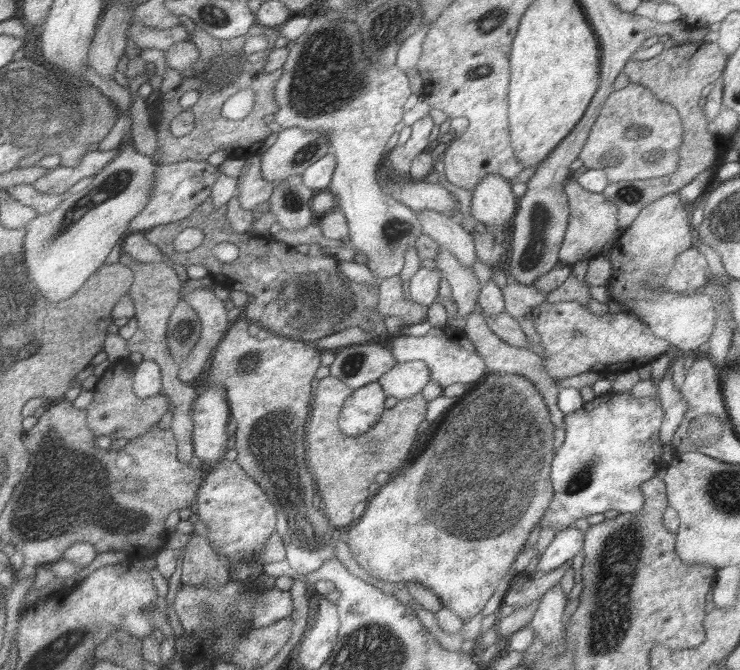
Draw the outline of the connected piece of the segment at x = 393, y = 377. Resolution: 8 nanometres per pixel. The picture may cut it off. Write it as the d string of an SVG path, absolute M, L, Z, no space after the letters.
M415 360L415 362L395 364L377 382L381 384L387 398L393 396L401 402L419 394L427 386L429 380L431 380L431 372L427 370L427 366Z

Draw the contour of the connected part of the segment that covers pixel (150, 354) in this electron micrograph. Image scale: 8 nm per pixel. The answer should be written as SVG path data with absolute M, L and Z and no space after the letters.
M127 254L119 256L119 264L127 266L133 270L133 284L131 284L131 300L135 304L135 320L137 320L137 330L135 334L127 340L125 348L129 354L139 352L143 360L151 360L159 366L161 370L161 392L159 396L165 396L173 404L173 422L171 430L177 440L177 458L181 462L189 462L193 456L193 418L191 418L191 406L199 394L199 390L193 384L185 384L179 380L179 364L173 362L169 348L167 348L167 324L173 308L181 300L181 288L183 282L177 278L177 274L169 268L169 264L153 262L153 264L141 264L137 260L131 260Z

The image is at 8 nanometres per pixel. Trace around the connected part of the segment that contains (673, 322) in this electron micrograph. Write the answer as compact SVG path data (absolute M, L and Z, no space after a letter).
M659 196L639 212L631 226L613 244L609 254L611 278L605 286L611 300L621 302L627 312L633 312L645 320L657 338L675 344L675 348L685 354L697 350L713 334L717 316L715 300L709 294L663 294L661 290L651 288L649 282L661 282L671 270L675 256L695 246L695 236L695 228L691 226L685 204L679 200L679 196Z

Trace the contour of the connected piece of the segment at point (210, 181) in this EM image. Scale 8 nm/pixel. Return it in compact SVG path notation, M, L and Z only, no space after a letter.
M181 160L177 164L167 164L163 166L159 162L159 168L153 176L155 180L155 188L149 196L147 206L131 220L129 224L129 232L137 234L139 230L151 230L157 226L175 226L177 222L183 222L189 218L189 214L201 206L209 196L211 196L211 188L217 182L217 178L221 178L223 172L219 166L209 164L207 160Z

